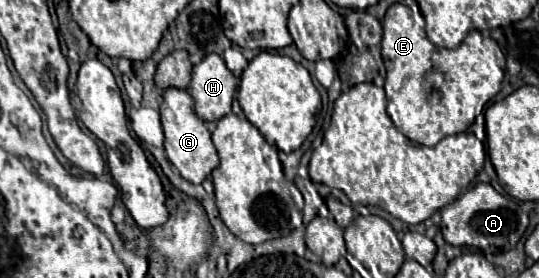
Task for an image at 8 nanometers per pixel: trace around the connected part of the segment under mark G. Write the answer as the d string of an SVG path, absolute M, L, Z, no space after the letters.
M171 86L163 92L161 124L163 124L163 132L165 132L167 158L179 170L179 174L193 184L201 184L205 178L209 178L211 172L219 166L219 156L211 142L211 132L207 130L205 122L193 110L193 98L187 90Z

